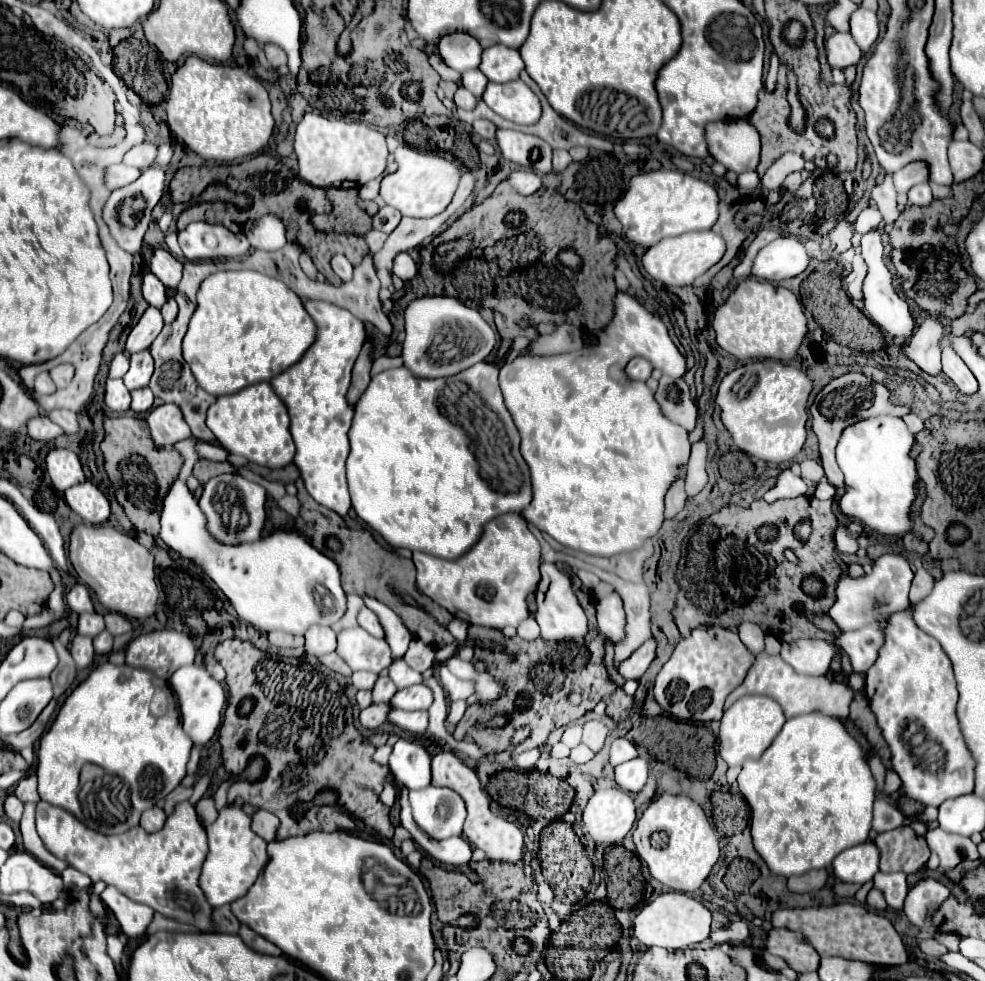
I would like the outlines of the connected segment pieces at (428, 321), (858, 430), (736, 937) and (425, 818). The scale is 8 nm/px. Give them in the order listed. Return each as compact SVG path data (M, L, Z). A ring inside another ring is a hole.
M423 296L413 300L405 310L405 342L403 342L403 362L405 366L417 376L417 378L447 378L453 376L489 356L489 352L495 348L497 338L493 328L481 318L477 310L467 308L455 298L449 296Z
M895 416L865 418L863 422L855 422L843 430L837 444L837 464L845 476L845 494L839 500L843 514L859 518L867 528L887 536L899 536L911 528L909 508L915 500L915 482L919 480L915 460L909 456L913 442L913 434L907 430L905 422Z
M745 918L732 923L728 929L711 931L709 939L718 944L729 943L738 944L746 941L750 936L749 922Z
M427 786L423 790L411 790L409 802L413 808L413 820L435 840L461 836L465 820L465 802L447 788Z

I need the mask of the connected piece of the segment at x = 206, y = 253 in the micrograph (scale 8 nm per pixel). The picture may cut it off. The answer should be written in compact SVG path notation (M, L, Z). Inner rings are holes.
M191 222L179 232L179 246L187 260L205 258L239 258L249 252L249 242L241 234L233 234L223 224Z

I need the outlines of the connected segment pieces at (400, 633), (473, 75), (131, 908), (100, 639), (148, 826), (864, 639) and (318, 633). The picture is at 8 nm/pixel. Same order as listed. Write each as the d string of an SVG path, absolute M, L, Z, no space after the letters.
M363 596L363 602L365 602L367 608L371 608L377 614L377 618L379 618L383 630L385 630L385 640L391 646L393 658L403 658L405 652L407 652L409 642L413 640L413 636L409 634L409 630L401 622L401 618L389 606L385 606L383 602L379 602L371 596Z
M467 70L467 72L461 74L461 84L463 84L469 92L473 92L477 98L481 98L487 82L489 82L489 80L485 78L485 74L483 74L481 70Z
M107 886L101 892L101 900L107 908L111 908L111 912L115 914L115 918L121 924L121 930L129 938L139 938L145 934L145 930L153 918L153 910L149 906L133 902L131 898L121 894L115 886Z
M103 630L99 636L93 638L93 646L97 654L109 654L113 648L113 636L107 630Z
M151 808L151 810L145 810L143 814L141 814L141 826L147 830L147 832L157 832L157 830L161 830L163 828L163 824L165 824L165 812L161 810L161 808Z
M883 616L869 626L853 632L843 632L839 638L835 638L835 646L849 654L855 672L867 672L877 660L877 650L883 644L883 626L887 618L889 616Z
M311 626L305 634L305 650L307 654L313 656L323 656L329 654L337 648L337 640L335 640L335 632L329 626Z

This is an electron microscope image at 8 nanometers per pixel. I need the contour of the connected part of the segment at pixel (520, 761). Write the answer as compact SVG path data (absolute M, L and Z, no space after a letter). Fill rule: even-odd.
M531 749L521 753L516 759L516 765L521 770L531 770L535 768L536 762L540 756L538 749Z

